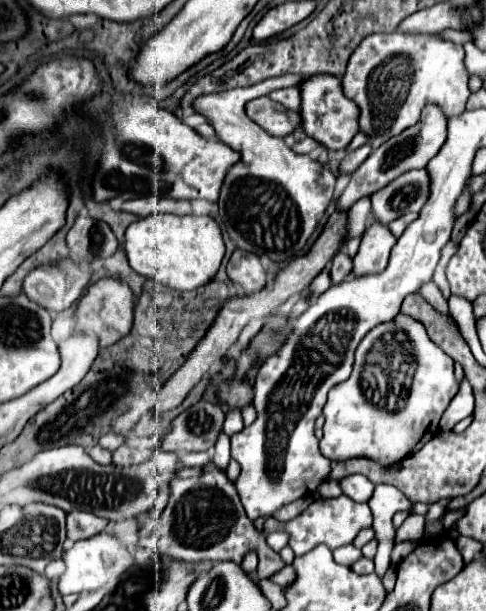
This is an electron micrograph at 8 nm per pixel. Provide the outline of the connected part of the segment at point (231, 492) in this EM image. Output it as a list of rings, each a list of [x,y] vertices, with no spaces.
[[[214,465],[204,467],[202,477],[174,479],[170,501],[164,511],[150,511],[138,517],[140,521],[140,545],[150,547],[158,553],[170,555],[184,563],[214,563],[214,561],[234,561],[242,563],[248,549],[258,549],[258,579],[270,579],[284,567],[282,557],[272,551],[264,535],[260,535],[240,503],[236,487],[228,481],[226,473],[218,471]]]

